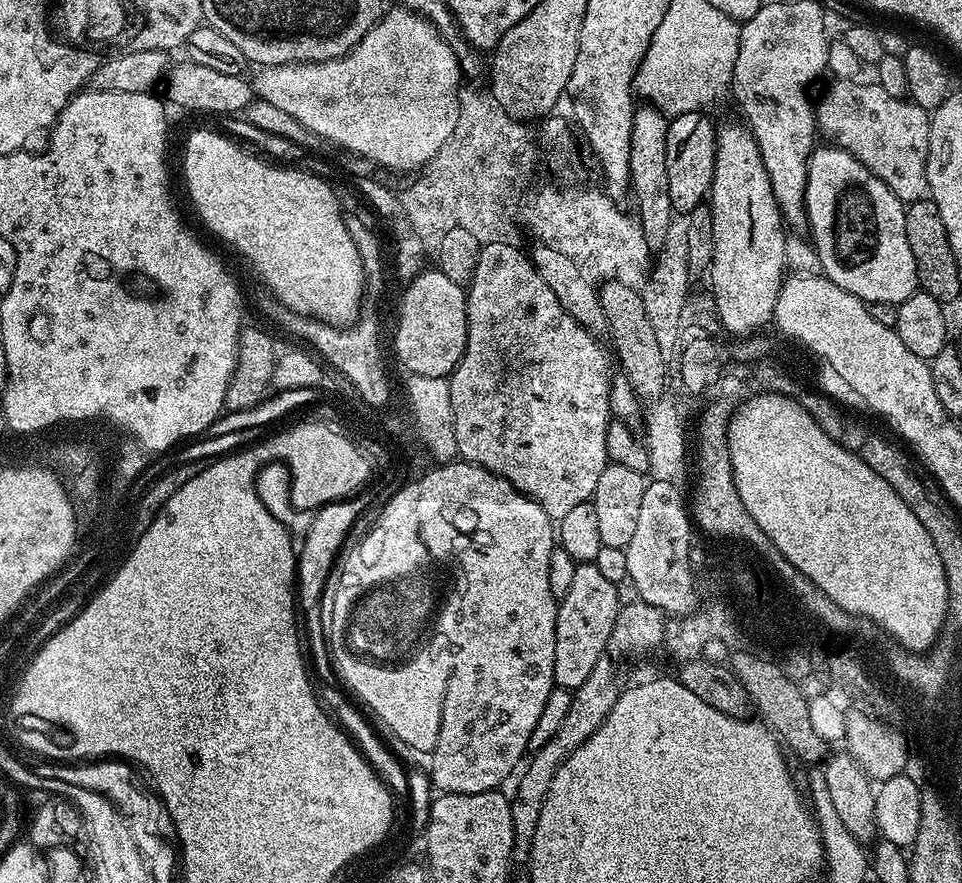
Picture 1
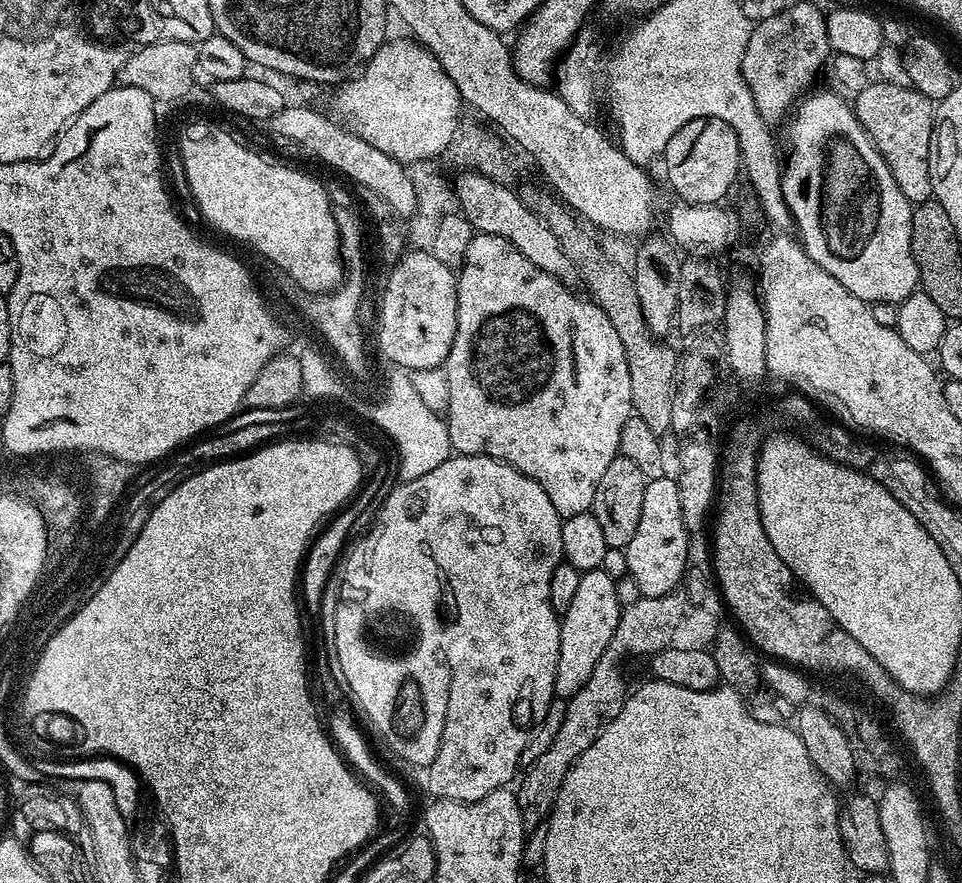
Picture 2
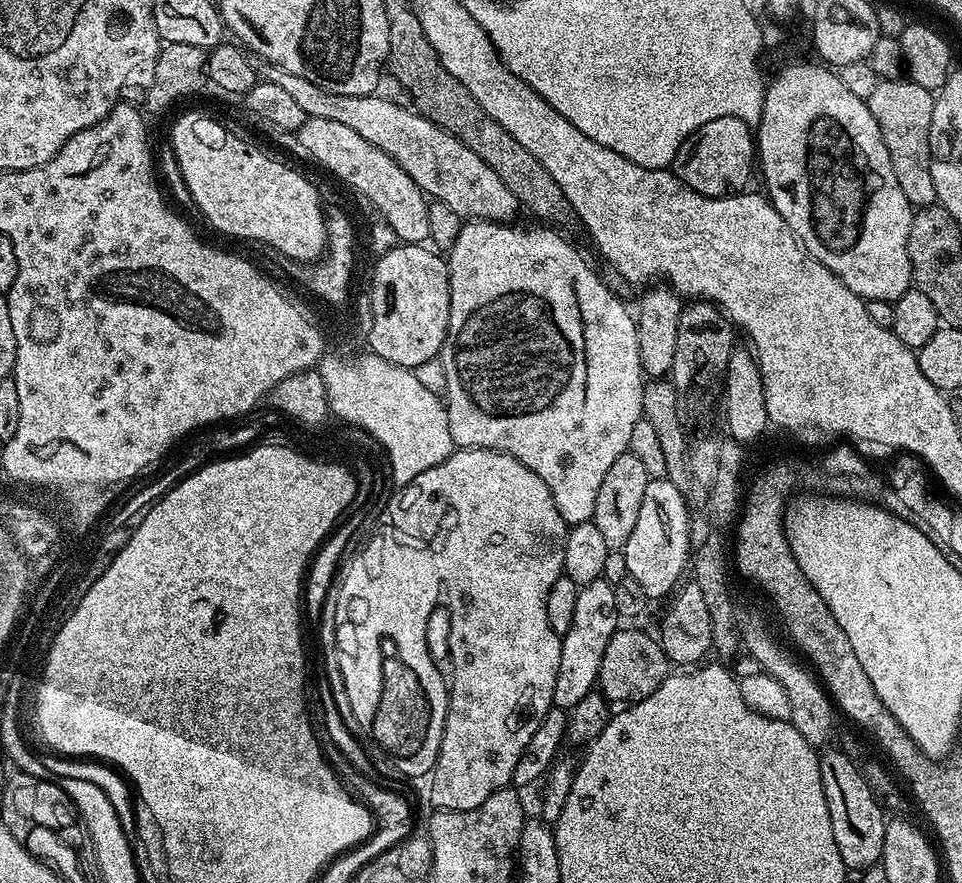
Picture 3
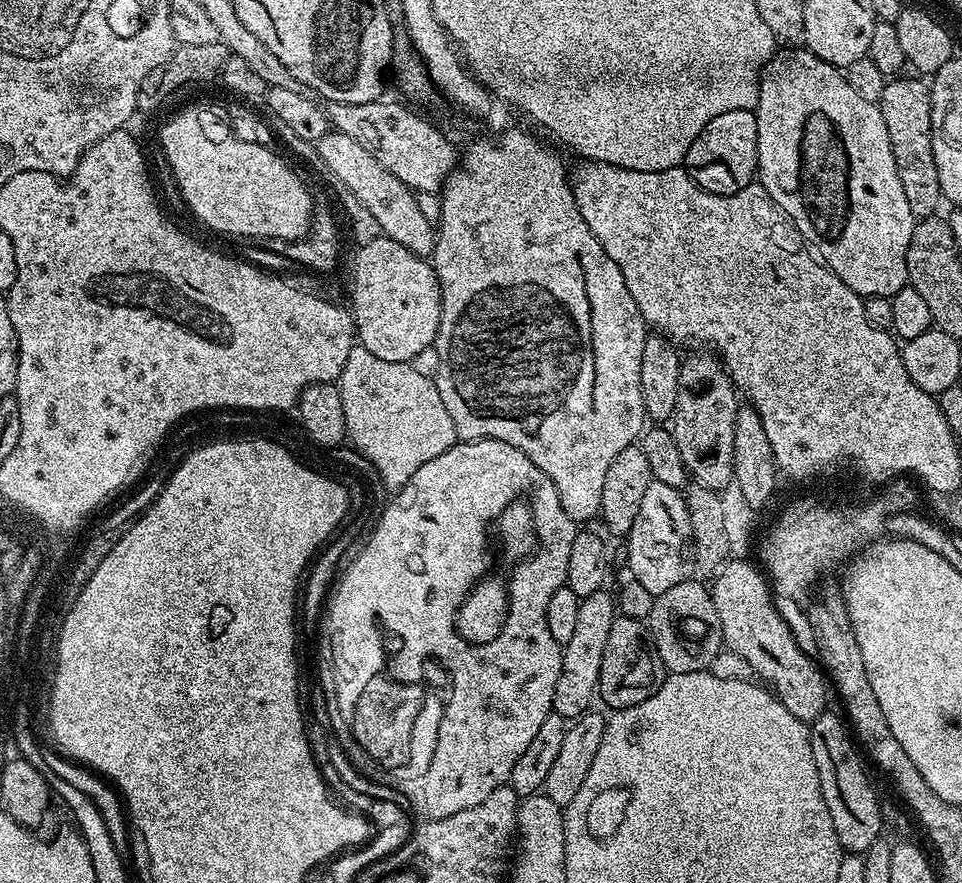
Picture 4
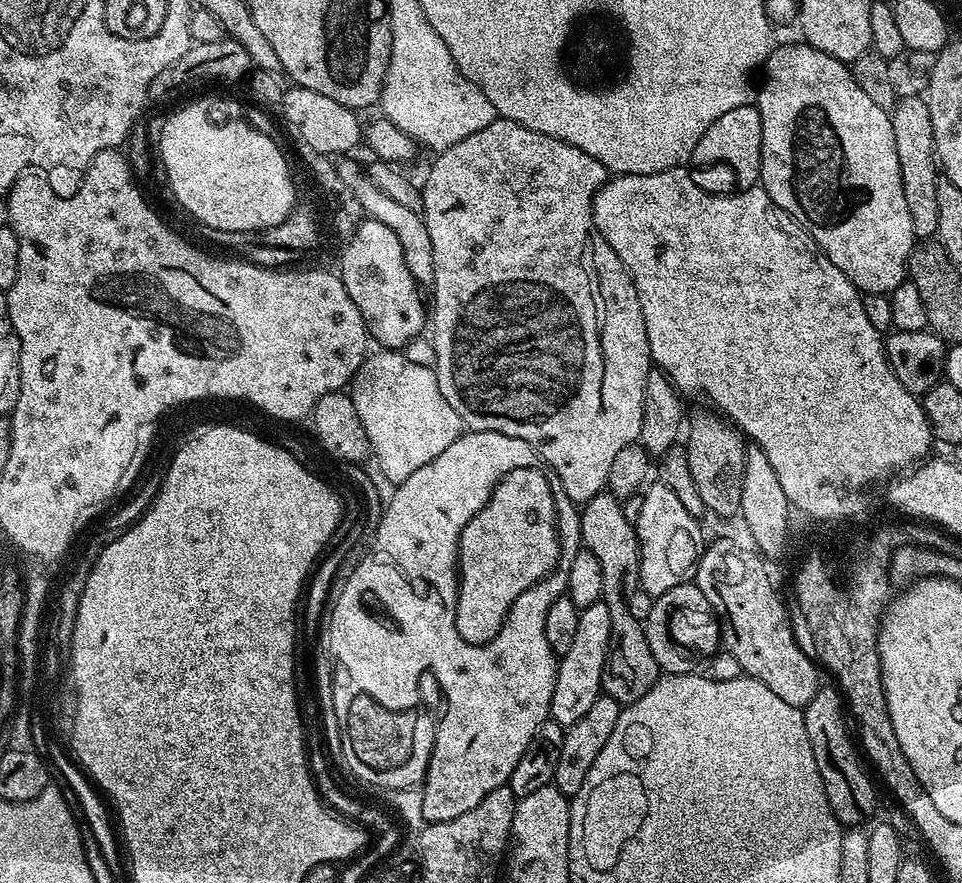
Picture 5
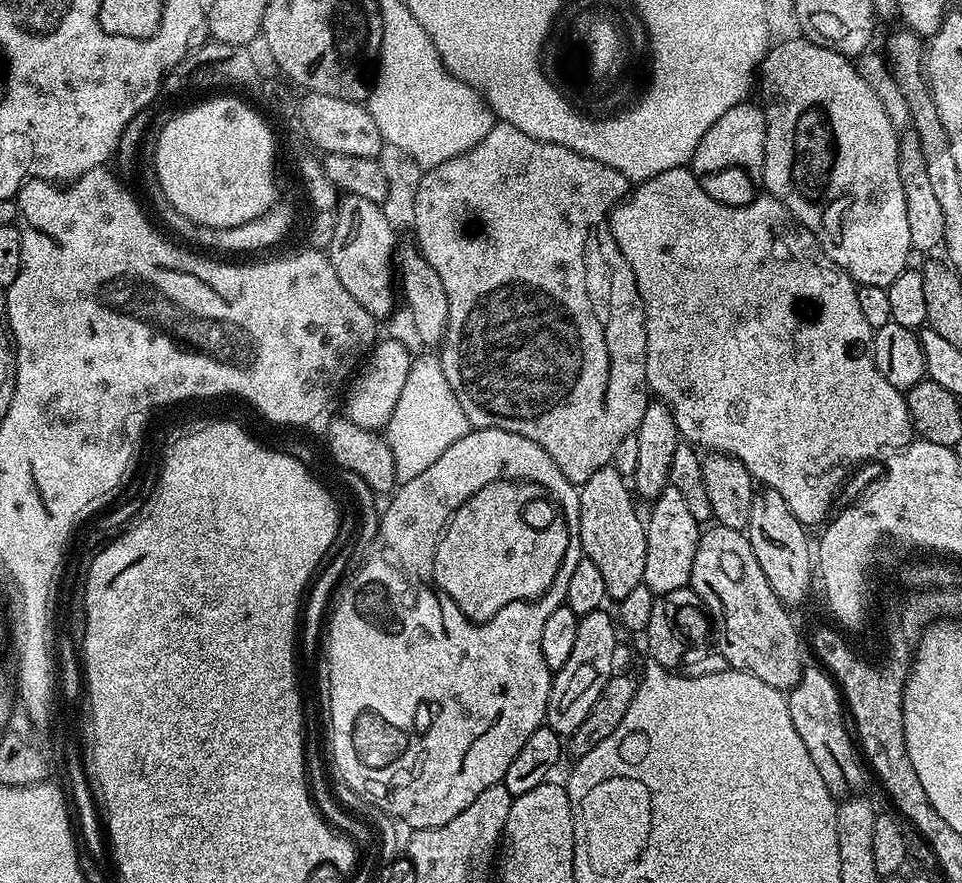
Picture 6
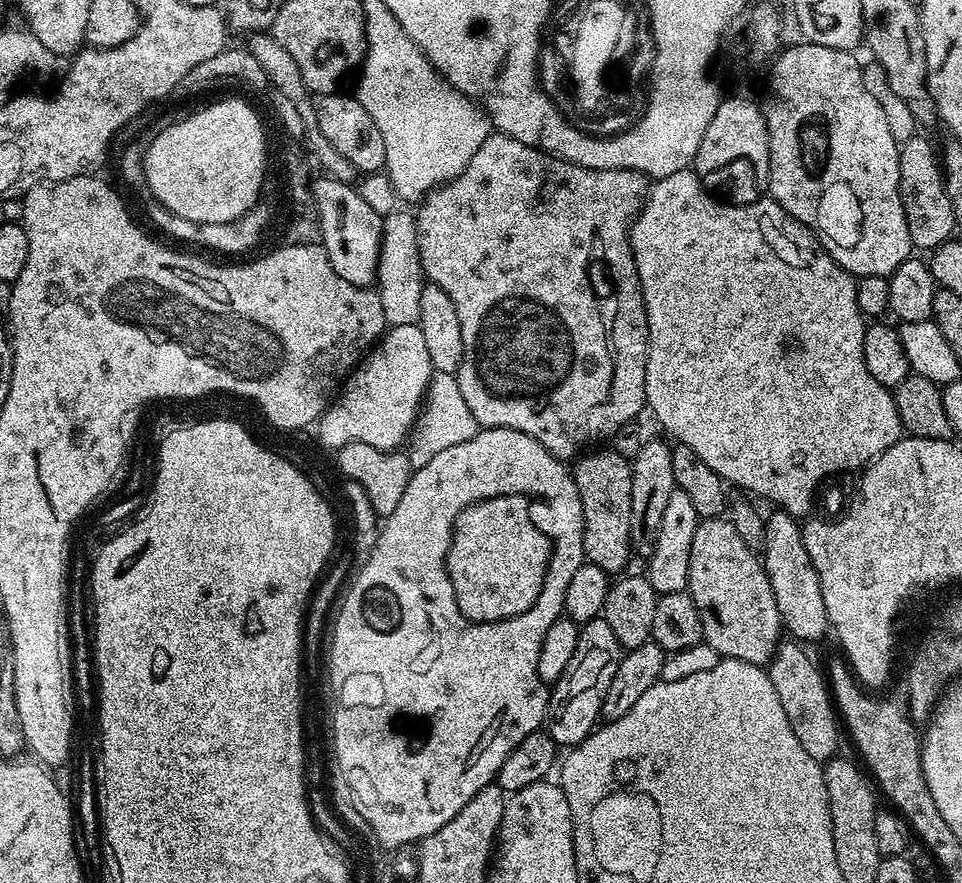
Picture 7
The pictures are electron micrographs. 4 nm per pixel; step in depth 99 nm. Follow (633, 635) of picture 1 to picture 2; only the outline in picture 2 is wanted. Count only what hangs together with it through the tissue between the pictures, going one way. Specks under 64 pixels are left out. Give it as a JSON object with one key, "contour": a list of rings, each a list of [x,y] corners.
{"contour":[[[683,587],[676,588],[666,594],[657,596],[641,596],[634,606],[622,609],[618,618],[618,630],[614,630],[614,638],[610,638],[610,646],[606,646],[606,654],[598,658],[598,666],[594,666],[594,674],[578,690],[578,694],[567,697],[566,718],[562,718],[562,726],[558,726],[558,734],[554,734],[554,742],[538,758],[538,762],[527,765],[524,777],[521,775],[520,788],[515,789],[518,806],[522,814],[525,829],[539,828],[547,821],[548,813],[552,811],[554,802],[558,798],[558,790],[572,769],[572,763],[590,746],[594,746],[594,738],[602,734],[602,730],[622,710],[630,687],[624,681],[624,663],[631,656],[650,658],[655,652],[669,647],[674,638],[674,628],[682,620],[684,612],[689,608],[688,593]]]}

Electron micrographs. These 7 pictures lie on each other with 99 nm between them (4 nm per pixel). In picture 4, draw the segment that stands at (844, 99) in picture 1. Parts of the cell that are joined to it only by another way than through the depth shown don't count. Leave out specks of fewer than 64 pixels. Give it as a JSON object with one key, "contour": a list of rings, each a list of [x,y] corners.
{"contour":[[[892,78],[887,81],[882,90],[882,98],[880,99],[880,113],[882,114],[882,122],[886,122],[886,134],[890,134],[890,146],[894,154],[894,166],[898,166],[898,178],[902,178],[902,191],[906,193],[906,203],[910,205],[913,217],[923,218],[925,216],[937,215],[936,207],[942,204],[940,194],[940,183],[938,182],[938,166],[934,166],[934,146],[932,145],[932,94],[927,83],[924,84],[920,80],[900,80],[904,78]]]}

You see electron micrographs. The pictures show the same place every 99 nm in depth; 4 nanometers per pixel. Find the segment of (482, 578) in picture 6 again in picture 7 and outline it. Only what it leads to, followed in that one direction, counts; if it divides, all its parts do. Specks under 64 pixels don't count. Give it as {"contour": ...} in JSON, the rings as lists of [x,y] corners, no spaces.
{"contour":[[[495,496],[466,506],[456,515],[445,561],[459,612],[478,624],[525,613],[541,593],[551,553],[552,541],[537,526],[529,497]]]}

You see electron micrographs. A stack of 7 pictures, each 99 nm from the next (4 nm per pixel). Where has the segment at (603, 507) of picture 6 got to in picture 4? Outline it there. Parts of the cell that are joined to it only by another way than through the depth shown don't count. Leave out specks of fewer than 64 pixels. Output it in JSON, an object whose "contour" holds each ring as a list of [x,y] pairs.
{"contour":[[[616,615],[614,626],[610,626],[610,634],[606,638],[606,650],[602,650],[599,699],[604,699],[612,710],[638,706],[638,702],[646,702],[650,690],[662,686],[665,675],[666,671],[659,654],[650,647],[647,623]]]}

